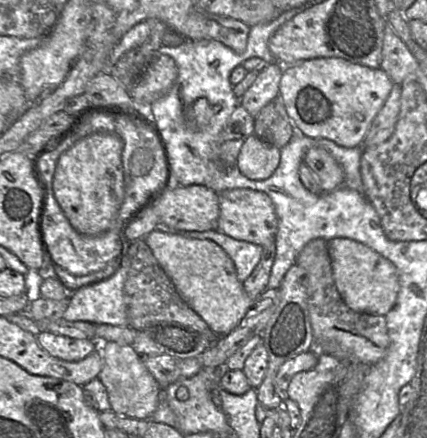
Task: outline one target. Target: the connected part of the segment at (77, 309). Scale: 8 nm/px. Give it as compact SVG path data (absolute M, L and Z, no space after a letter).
M122 249L116 262L119 260L120 266L113 275L102 281L80 287L73 291L69 299L69 304L63 313L63 319L67 321L85 321L94 324L129 326L124 294L124 284L129 271L128 250L124 254L124 249Z

